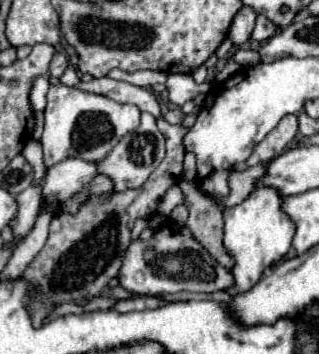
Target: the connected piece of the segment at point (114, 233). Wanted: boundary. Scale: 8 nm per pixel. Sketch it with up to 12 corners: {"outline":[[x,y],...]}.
{"outline":[[157,119],[167,155],[141,189],[57,213],[23,279],[53,305],[97,297],[137,217],[183,175],[189,127]]}

